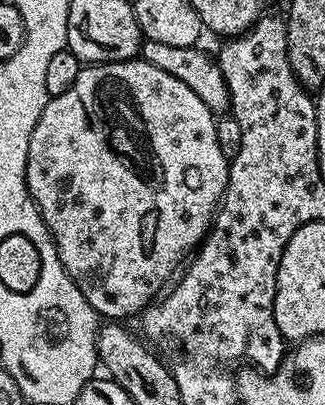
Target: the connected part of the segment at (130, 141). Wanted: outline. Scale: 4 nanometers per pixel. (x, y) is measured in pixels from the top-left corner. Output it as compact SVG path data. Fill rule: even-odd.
M140 57L129 59L127 63L83 66L72 89L53 96L44 113L40 113L40 121L36 121L36 129L32 129L32 141L28 145L26 184L38 206L38 212L42 214L42 220L46 222L46 228L50 230L50 236L54 238L68 277L72 277L76 289L84 293L84 301L88 301L88 305L92 305L94 312L103 320L126 321L129 315L141 316L146 306L153 303L159 292L171 282L170 274L177 269L182 258L187 258L186 251L193 252L210 230L214 213L221 204L222 194L226 192L230 180L230 159L222 152L214 119L215 112L210 111L208 105L204 105L204 101L200 101L200 97L196 97L188 85L184 85L184 81L172 77L172 73L164 73L164 69L156 69L156 65L148 65Z

